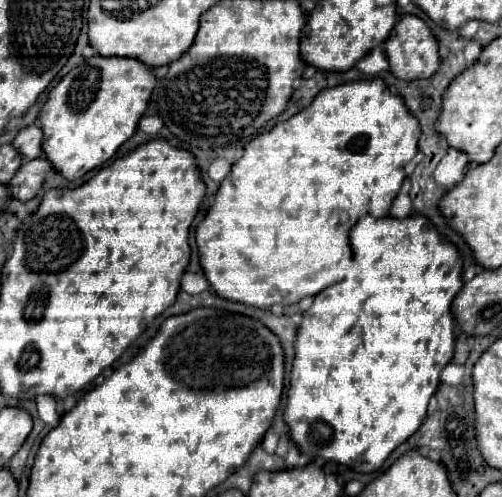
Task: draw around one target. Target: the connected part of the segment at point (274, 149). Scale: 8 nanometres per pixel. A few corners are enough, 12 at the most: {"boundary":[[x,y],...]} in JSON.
{"boundary":[[383,78],[253,138],[197,246],[269,310],[343,280],[419,120]]}

